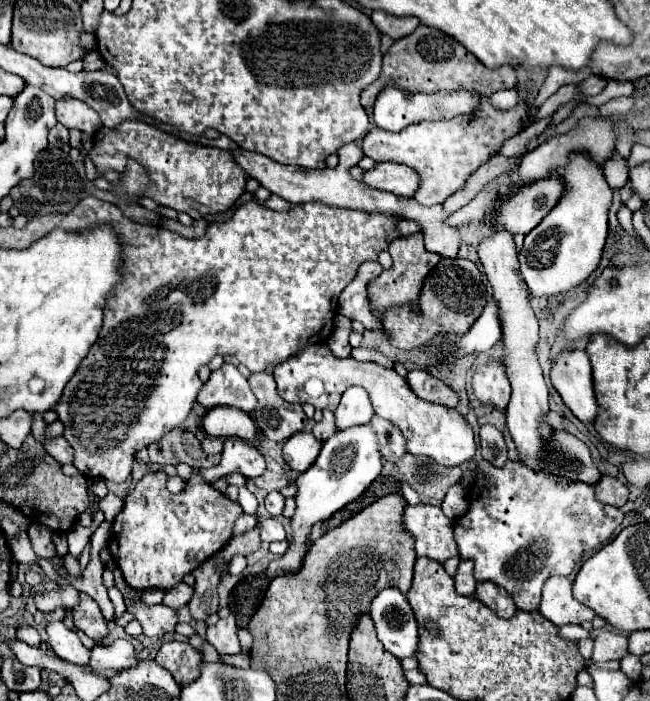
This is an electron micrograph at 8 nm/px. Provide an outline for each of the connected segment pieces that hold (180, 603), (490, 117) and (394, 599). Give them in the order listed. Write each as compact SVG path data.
M181 582L171 590L165 592L162 604L178 611L189 603L193 592L193 586L187 586L187 584Z
M515 86L519 94L519 104L511 110L497 110L491 106L489 96L481 96L479 106L475 112L457 116L453 120L441 122L421 122L411 124L401 132L387 132L381 128L371 128L363 140L361 150L375 162L397 162L413 168L419 174L419 188L411 196L421 206L435 206L443 204L451 194L459 192L467 178L485 164L491 156L499 154L499 148L505 140L517 136L531 124L531 112L527 104L527 86Z
M397 588L381 590L369 610L381 644L395 656L407 658L415 654L419 632L407 598Z

